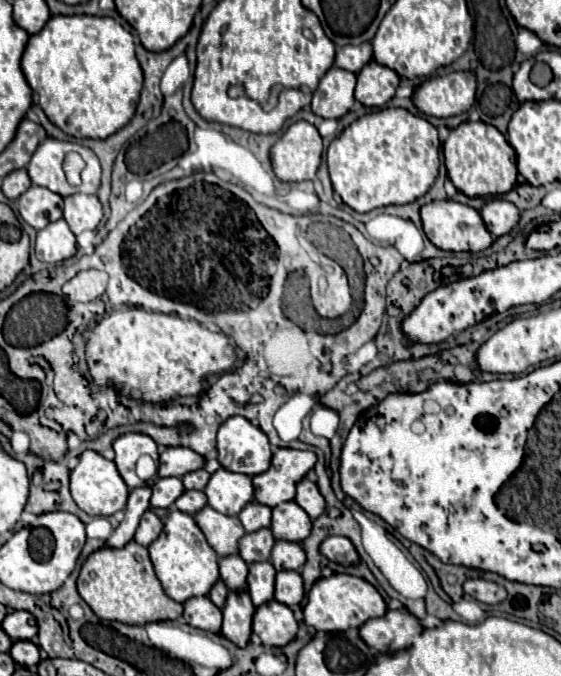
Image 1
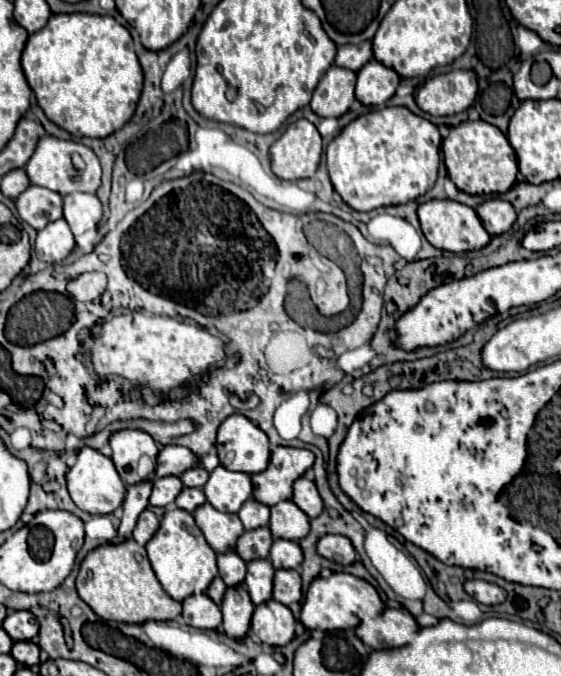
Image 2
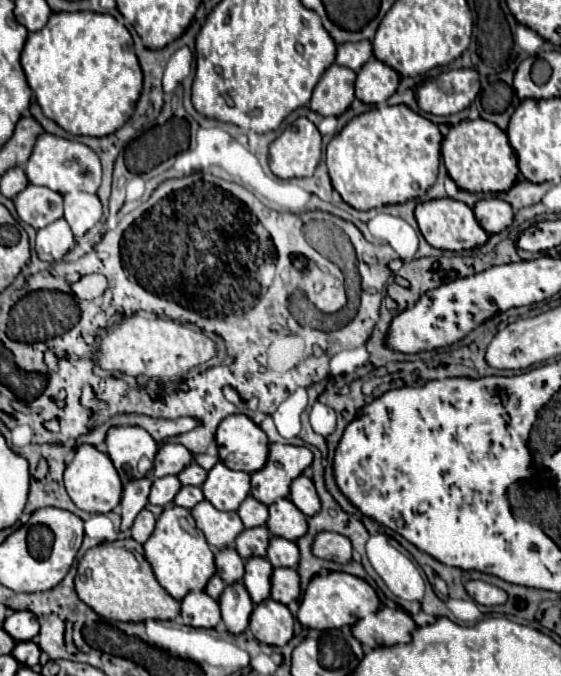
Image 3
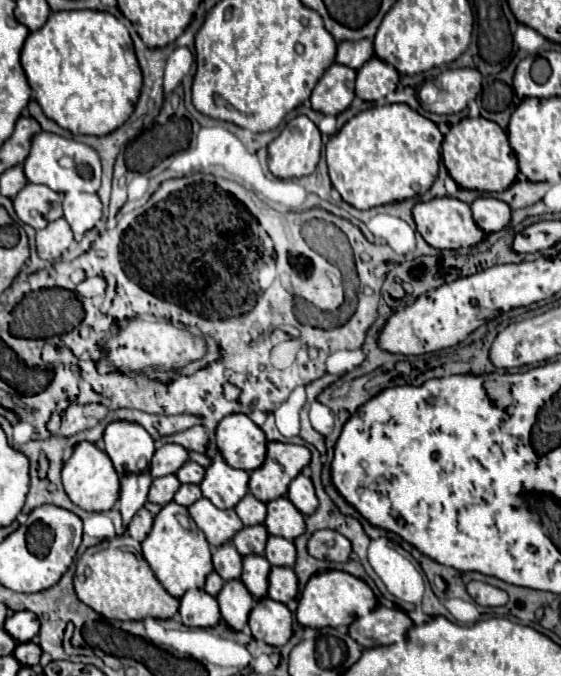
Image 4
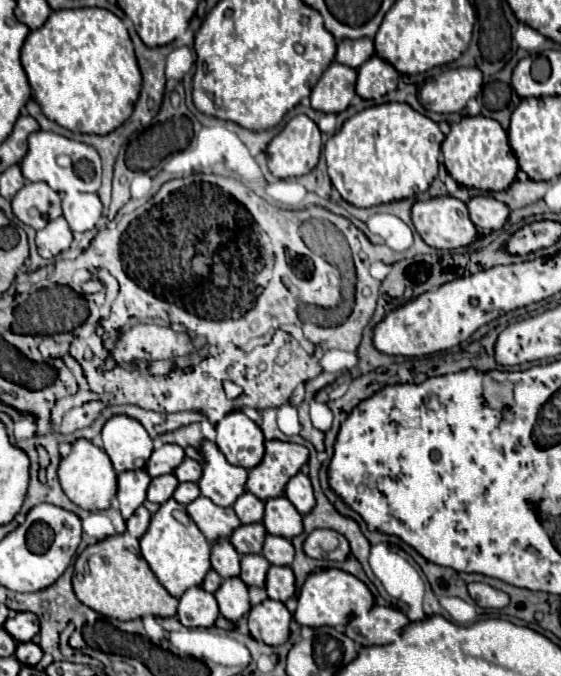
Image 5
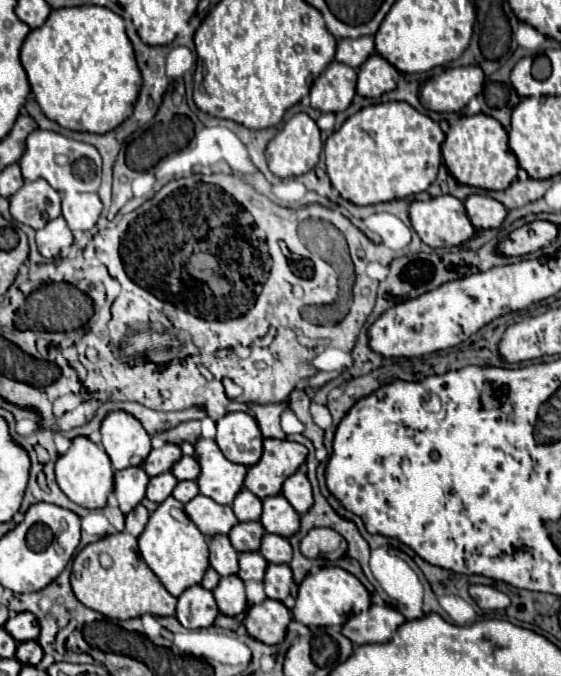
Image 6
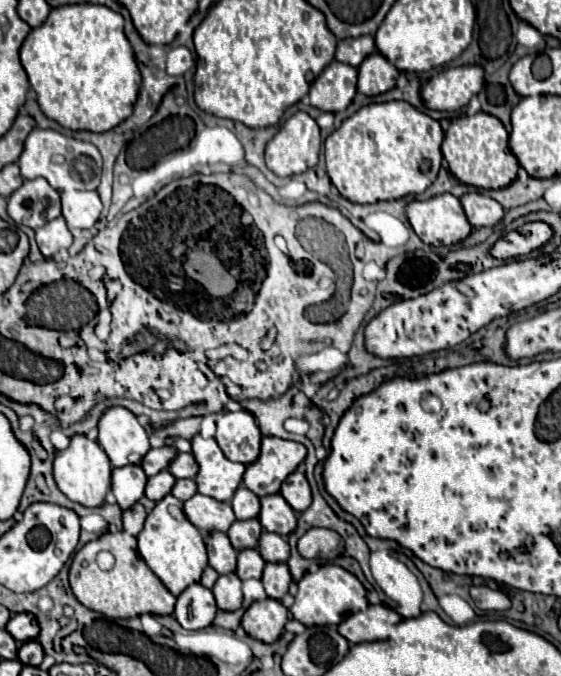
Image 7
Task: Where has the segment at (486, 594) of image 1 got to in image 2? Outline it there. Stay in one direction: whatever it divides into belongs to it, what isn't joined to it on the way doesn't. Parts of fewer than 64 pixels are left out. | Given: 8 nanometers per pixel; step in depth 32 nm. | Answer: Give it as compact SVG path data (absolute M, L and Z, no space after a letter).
M468 580L464 584L464 590L480 604L486 604L486 606L494 606L494 604L502 604L506 600L506 590L496 586L496 584L490 584L490 582L484 582L484 580Z

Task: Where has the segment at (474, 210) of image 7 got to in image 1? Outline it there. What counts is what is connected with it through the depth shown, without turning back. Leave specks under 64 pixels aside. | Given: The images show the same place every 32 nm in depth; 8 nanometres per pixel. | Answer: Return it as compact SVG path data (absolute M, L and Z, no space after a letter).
M488 200L482 208L480 208L480 216L488 228L490 234L494 236L502 236L502 234L508 234L516 222L518 222L518 216L520 210L514 206L514 204L508 204L506 200Z

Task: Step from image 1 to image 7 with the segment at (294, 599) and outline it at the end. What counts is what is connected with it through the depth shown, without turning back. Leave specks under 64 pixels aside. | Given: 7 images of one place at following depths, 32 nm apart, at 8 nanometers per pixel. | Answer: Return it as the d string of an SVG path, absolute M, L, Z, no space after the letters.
M266 564L264 566L262 584L264 584L264 590L270 598L280 600L288 592L290 582L292 582L292 578L290 578L286 564Z

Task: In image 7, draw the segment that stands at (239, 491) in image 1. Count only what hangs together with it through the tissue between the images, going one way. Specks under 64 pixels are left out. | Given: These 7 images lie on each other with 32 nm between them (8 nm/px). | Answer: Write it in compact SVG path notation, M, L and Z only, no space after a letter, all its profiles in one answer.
M200 434L192 438L192 454L200 468L194 478L198 492L220 502L230 502L234 490L242 482L246 466L228 460L214 438L206 440Z

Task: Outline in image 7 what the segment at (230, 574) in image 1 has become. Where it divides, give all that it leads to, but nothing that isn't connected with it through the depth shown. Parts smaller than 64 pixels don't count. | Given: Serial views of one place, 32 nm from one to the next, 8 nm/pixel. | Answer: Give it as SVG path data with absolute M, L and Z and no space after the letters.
M208 532L204 536L204 542L208 550L208 564L218 574L228 574L236 570L236 550L232 548L224 532Z

